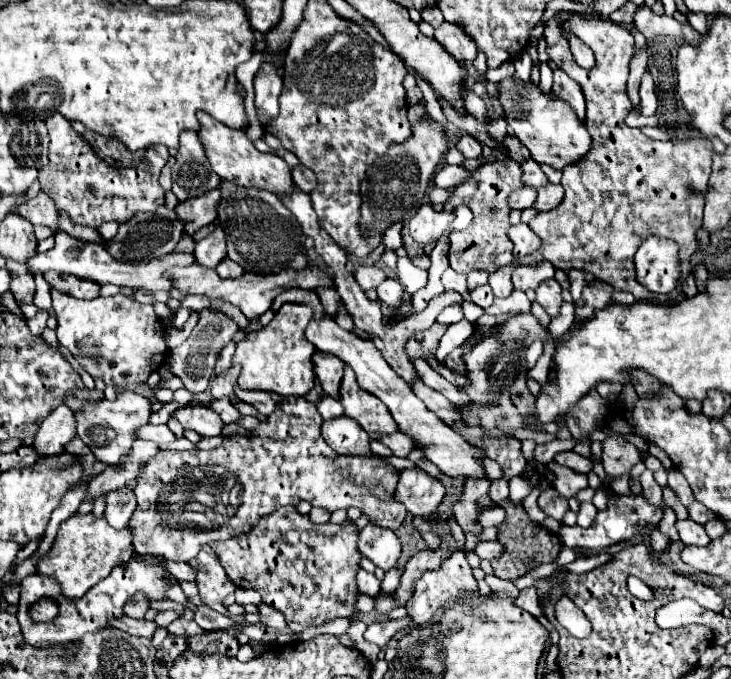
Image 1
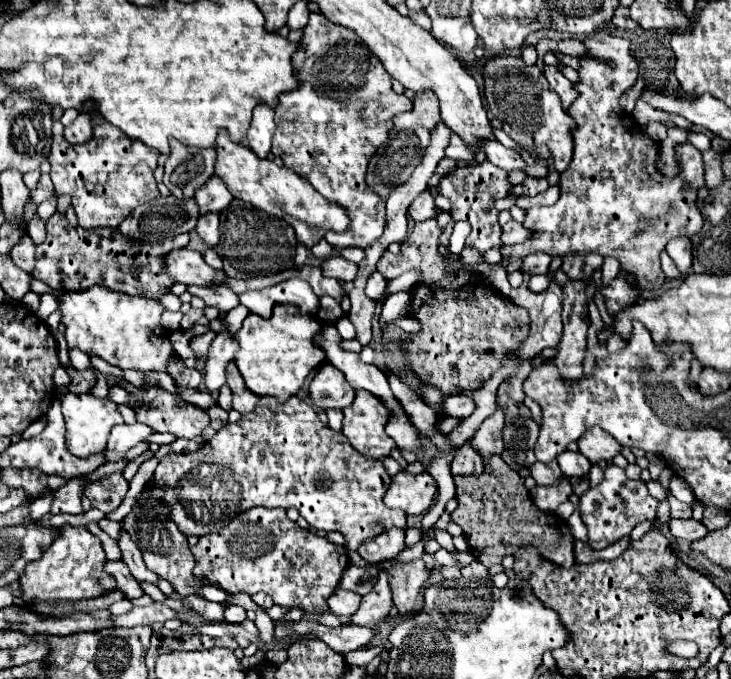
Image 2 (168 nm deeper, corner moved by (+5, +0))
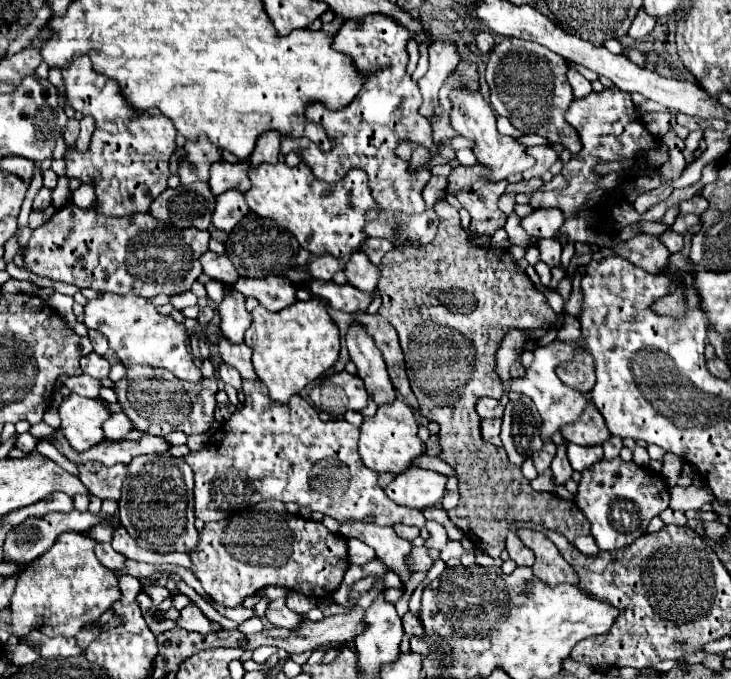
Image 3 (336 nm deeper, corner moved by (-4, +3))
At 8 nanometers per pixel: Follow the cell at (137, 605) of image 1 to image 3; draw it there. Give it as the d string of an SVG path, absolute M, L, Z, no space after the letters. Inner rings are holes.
M100 542L100 544L96 546L96 558L98 558L106 568L110 568L110 570L114 570L114 572L122 570L122 568L124 568L124 562L126 562L126 558L124 558L120 552L116 552L116 550L112 548L112 544L106 544L106 542Z

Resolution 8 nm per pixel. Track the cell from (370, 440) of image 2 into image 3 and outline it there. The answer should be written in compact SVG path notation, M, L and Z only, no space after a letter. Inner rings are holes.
M396 398L390 404L382 404L374 416L364 418L360 426L360 456L362 462L376 472L404 472L410 462L424 452L424 442L418 438L418 422L412 414L412 408Z

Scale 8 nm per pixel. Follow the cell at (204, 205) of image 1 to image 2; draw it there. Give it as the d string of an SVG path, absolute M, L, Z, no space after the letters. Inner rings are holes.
M213 175L205 185L197 189L195 201L201 213L209 213L209 211L223 211L233 201L233 197L227 185L217 175Z

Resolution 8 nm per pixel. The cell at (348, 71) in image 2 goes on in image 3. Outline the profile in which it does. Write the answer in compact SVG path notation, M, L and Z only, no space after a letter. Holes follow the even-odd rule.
M370 14L368 18L364 18L360 24L358 22L344 22L340 26L340 30L334 36L332 48L340 50L344 54L348 54L354 60L356 70L366 78L360 94L342 110L328 110L324 104L308 104L306 110L306 118L318 126L322 126L328 134L328 138L334 142L334 152L322 152L318 144L312 142L300 142L300 138L282 138L282 154L288 154L292 150L300 152L302 162L312 170L312 174L324 182L338 182L340 178L344 178L352 168L362 168L368 174L368 182L372 188L372 196L378 202L380 210L384 210L384 214L380 214L380 218L376 218L376 222L368 222L368 226L364 226L364 234L372 236L372 238L384 238L392 242L392 234L396 234L396 230L392 230L392 218L388 218L388 214L420 214L426 210L426 204L422 200L422 186L432 178L430 168L434 164L446 164L454 158L454 150L448 145L434 146L432 144L432 128L430 128L430 120L418 114L418 108L422 104L422 94L418 90L418 86L410 80L410 76L406 74L406 64L408 64L408 54L406 54L406 42L412 36L410 30L406 30L404 26L400 26L396 20L388 18L388 16L380 16L380 14ZM408 138L416 144L424 144L424 146L432 146L432 150L436 150L436 158L426 166L416 170L416 174L408 172L408 162L400 160L394 156L394 148L398 144L398 140Z

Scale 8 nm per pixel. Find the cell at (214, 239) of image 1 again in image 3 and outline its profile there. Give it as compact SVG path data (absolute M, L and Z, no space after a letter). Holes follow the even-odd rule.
M228 190L216 198L216 210L212 214L212 224L218 230L230 232L246 214L248 214L248 204L244 200L244 194L238 190Z

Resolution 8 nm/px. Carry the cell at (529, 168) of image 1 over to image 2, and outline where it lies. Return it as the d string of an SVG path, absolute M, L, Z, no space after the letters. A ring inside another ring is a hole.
M527 177L521 185L513 187L513 195L529 195L529 197L533 197L533 195L545 191L547 187L549 187L547 179L531 179L531 177Z

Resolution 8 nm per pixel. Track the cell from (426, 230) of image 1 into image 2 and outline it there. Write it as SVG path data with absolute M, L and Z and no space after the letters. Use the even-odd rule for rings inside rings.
M425 189L419 197L413 199L413 203L409 207L409 215L415 221L425 221L425 219L431 219L437 215L437 207L433 203L433 195L429 189Z

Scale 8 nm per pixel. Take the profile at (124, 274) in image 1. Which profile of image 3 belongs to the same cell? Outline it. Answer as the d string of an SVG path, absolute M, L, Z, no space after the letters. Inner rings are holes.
M208 250L200 256L200 262L202 262L202 272L206 276L210 276L212 280L220 280L230 286L238 280L238 272L236 272L234 264L228 260L228 256L218 256Z

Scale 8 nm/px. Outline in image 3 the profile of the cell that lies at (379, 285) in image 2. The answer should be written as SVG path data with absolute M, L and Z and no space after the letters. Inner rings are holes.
M356 252L352 254L352 260L348 262L344 274L348 278L348 284L356 286L362 292L374 294L380 280L380 266L372 264L364 252Z

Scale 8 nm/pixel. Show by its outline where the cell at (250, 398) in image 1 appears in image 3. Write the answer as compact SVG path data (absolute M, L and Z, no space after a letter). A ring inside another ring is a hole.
M222 338L220 356L226 364L234 366L240 372L242 380L258 380L254 366L252 366L252 360L250 360L252 350L246 344L230 344L226 338Z

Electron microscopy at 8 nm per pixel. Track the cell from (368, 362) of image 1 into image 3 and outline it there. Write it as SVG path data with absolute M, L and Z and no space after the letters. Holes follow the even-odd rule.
M268 276L268 278L240 278L234 284L234 290L246 298L256 298L266 310L278 312L298 302L296 286L286 280L286 276Z

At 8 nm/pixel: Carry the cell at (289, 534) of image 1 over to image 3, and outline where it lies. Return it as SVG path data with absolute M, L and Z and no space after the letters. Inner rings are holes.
M268 500L250 506L232 518L222 522L210 522L200 532L200 542L192 558L192 572L200 580L202 588L222 606L236 608L246 596L260 592L266 586L282 586L292 592L300 592L310 598L326 598L336 586L340 586L344 572L348 570L348 540L340 538L340 534L332 534L322 522L304 520L298 514L290 514L284 502Z

